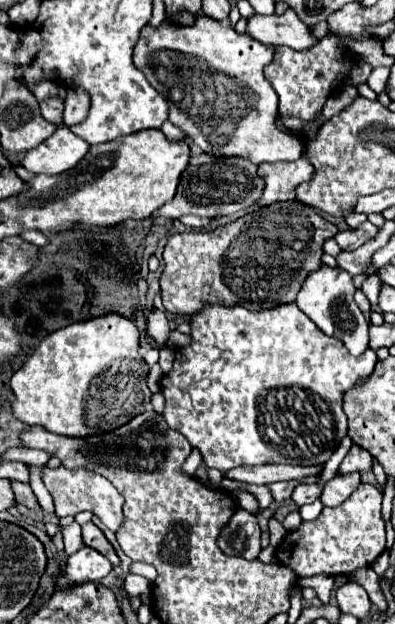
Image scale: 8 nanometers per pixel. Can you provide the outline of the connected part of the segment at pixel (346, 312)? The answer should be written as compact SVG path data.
M324 265L324 267L320 267L318 271L310 273L310 277L306 279L306 283L302 285L302 291L298 293L296 305L298 305L326 335L340 339L340 341L344 343L344 347L350 351L350 355L358 357L358 355L362 355L362 353L368 349L368 321L364 319L362 311L358 309L358 305L356 305L354 299L352 299L354 291L356 291L356 287L354 287L354 283L352 283L352 277L350 277L344 269L332 269L332 267Z

